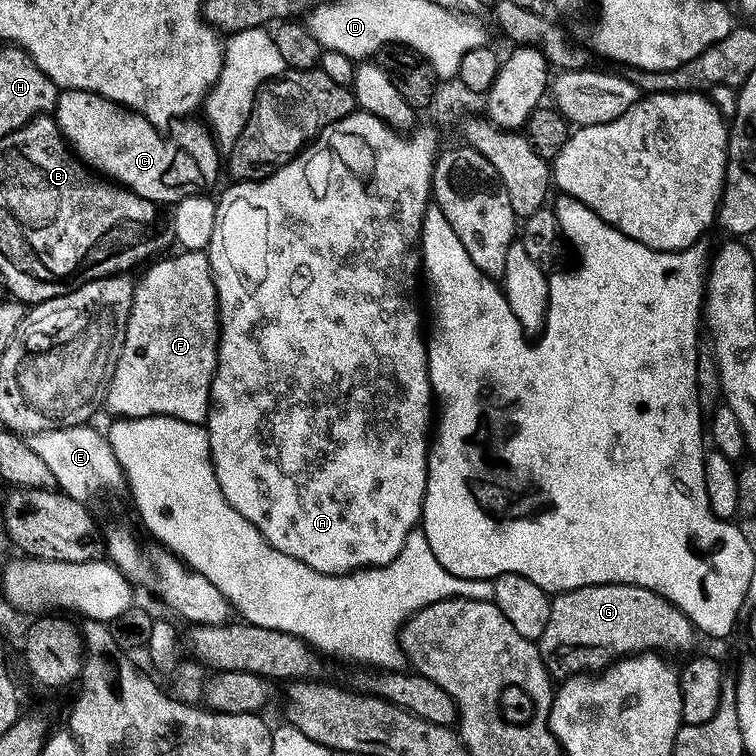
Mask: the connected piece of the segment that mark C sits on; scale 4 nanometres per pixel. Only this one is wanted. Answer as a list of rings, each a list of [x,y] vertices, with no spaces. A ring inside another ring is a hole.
[[[65,89],[56,101],[54,119],[60,125],[65,140],[81,160],[140,197],[149,198],[150,201],[159,204],[174,204],[183,197],[207,191],[207,187],[212,185],[218,176],[219,166],[220,169],[222,166],[221,157],[220,160],[218,158],[219,147],[213,133],[205,125],[203,127],[200,123],[194,122],[195,119],[192,118],[175,121],[163,134],[161,129],[153,126],[144,116],[123,109],[112,100],[94,95],[93,92]]]

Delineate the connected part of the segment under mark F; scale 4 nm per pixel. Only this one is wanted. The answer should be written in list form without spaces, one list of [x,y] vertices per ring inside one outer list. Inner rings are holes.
[[[183,250],[177,253],[177,256],[165,255],[149,263],[148,273],[136,284],[126,326],[126,342],[122,346],[112,381],[108,383],[106,408],[113,412],[113,417],[173,416],[176,420],[198,425],[207,421],[208,399],[220,353],[220,300],[216,297],[207,255]]]

